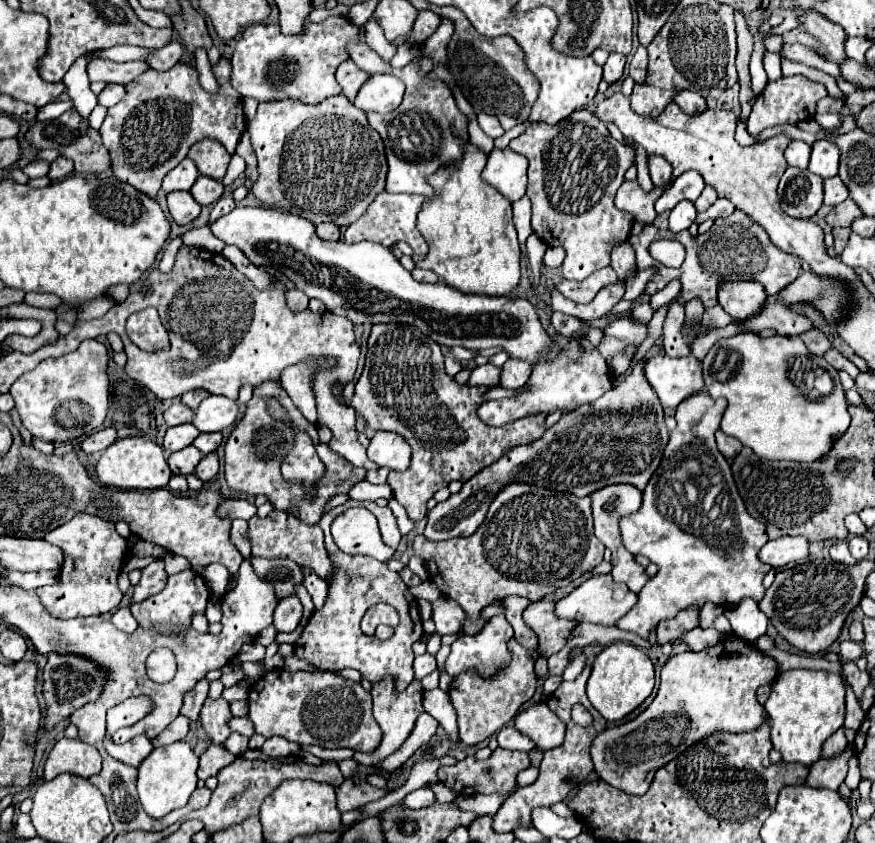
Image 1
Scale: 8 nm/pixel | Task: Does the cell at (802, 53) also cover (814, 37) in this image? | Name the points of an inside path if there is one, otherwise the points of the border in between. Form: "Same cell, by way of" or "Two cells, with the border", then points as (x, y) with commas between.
Two cells, with the border (784, 42), (808, 45), (809, 47), (812, 47), (815, 51), (817, 51), (819, 55), (825, 57), (827, 61), (832, 61), (836, 64), (839, 64)

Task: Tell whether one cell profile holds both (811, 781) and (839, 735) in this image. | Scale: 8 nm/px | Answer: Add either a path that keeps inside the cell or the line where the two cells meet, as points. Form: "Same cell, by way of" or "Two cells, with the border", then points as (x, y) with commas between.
Two cells, with the border (820, 760), (830, 760), (832, 758), (839, 756), (844, 752), (848, 744)

